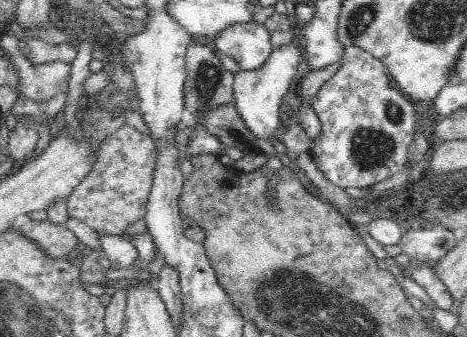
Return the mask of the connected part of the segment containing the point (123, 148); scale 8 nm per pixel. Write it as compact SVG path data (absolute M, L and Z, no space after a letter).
M123 123L102 142L91 172L69 195L66 202L68 218L77 218L101 236L124 235L133 222L139 222L145 216L155 166L157 145L153 139Z

